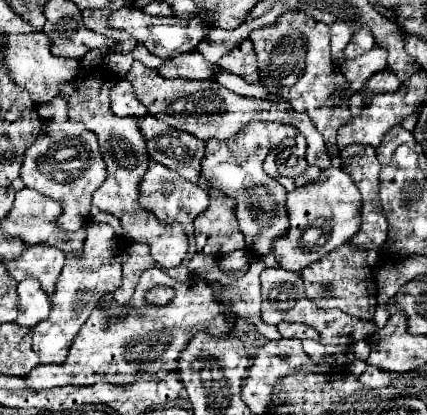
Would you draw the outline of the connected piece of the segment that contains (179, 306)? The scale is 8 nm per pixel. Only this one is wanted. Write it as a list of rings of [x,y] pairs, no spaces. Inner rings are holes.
[[[154,267],[154,269],[148,269],[148,271],[144,271],[144,273],[140,275],[140,281],[138,281],[138,285],[136,285],[136,291],[134,291],[134,297],[132,297],[132,299],[130,299],[128,303],[124,303],[124,305],[118,305],[118,307],[114,307],[114,309],[112,309],[110,313],[104,313],[104,311],[100,311],[100,309],[94,309],[94,311],[92,311],[92,315],[90,315],[90,319],[88,319],[88,321],[86,321],[86,323],[82,325],[82,329],[80,329],[80,333],[76,335],[76,339],[74,339],[74,343],[72,343],[72,347],[70,347],[70,353],[68,353],[68,361],[66,361],[64,365],[38,365],[38,367],[36,367],[36,369],[32,369],[32,373],[30,373],[28,377],[24,377],[24,379],[26,379],[26,383],[28,383],[28,385],[32,385],[34,389],[50,389],[50,387],[60,387],[60,385],[78,385],[78,387],[86,387],[86,385],[94,385],[94,383],[114,383],[114,385],[126,385],[126,383],[136,383],[136,381],[138,381],[138,379],[140,379],[142,375],[148,375],[148,379],[162,379],[162,375],[166,375],[166,373],[170,373],[170,371],[178,371],[178,359],[180,359],[180,353],[182,353],[182,349],[186,349],[186,343],[190,343],[190,339],[192,339],[192,335],[196,335],[198,331],[206,331],[206,333],[210,333],[210,335],[214,335],[214,337],[222,337],[222,335],[226,335],[226,333],[230,333],[230,331],[234,329],[234,325],[236,325],[236,323],[234,323],[234,321],[228,321],[228,315],[224,313],[224,309],[222,309],[222,305],[220,305],[220,303],[216,301],[216,297],[214,297],[214,293],[212,293],[212,289],[210,289],[210,285],[208,285],[208,281],[204,281],[204,279],[200,279],[200,277],[188,277],[186,281],[176,281],[176,279],[172,279],[172,277],[168,277],[168,275],[166,275],[166,273],[162,271],[162,269],[158,269],[158,267]],[[154,285],[170,285],[170,287],[172,287],[172,289],[176,291],[176,297],[174,297],[174,299],[172,299],[172,303],[170,303],[170,305],[166,305],[166,307],[152,307],[152,305],[146,305],[146,315],[140,315],[140,317],[138,317],[138,313],[140,313],[140,307],[142,307],[142,299],[144,299],[144,295],[146,295],[146,291],[150,291],[150,289],[152,289]],[[132,305],[136,305],[136,307],[138,307],[138,313],[136,313],[136,315],[134,315],[134,311],[130,311],[130,307],[132,307]]]

